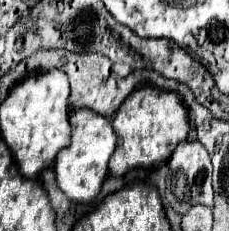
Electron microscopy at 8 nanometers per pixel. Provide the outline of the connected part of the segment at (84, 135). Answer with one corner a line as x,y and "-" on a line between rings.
79,109
71,113
71,145
63,149
57,159
55,159
55,175
57,175
57,185
61,191
77,203
89,203
97,197
101,183
107,177
107,161
111,153
115,151
115,131
111,127
111,121
89,111
89,109

